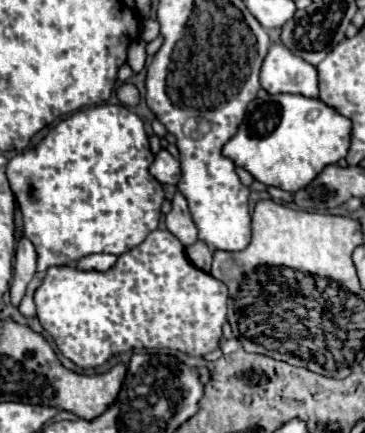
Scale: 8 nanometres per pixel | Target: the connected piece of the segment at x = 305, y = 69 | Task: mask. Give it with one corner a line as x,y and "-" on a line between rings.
281,43
269,47
261,67
261,87
269,95
299,93
311,99
319,97
315,67
295,57
287,47
281,47

